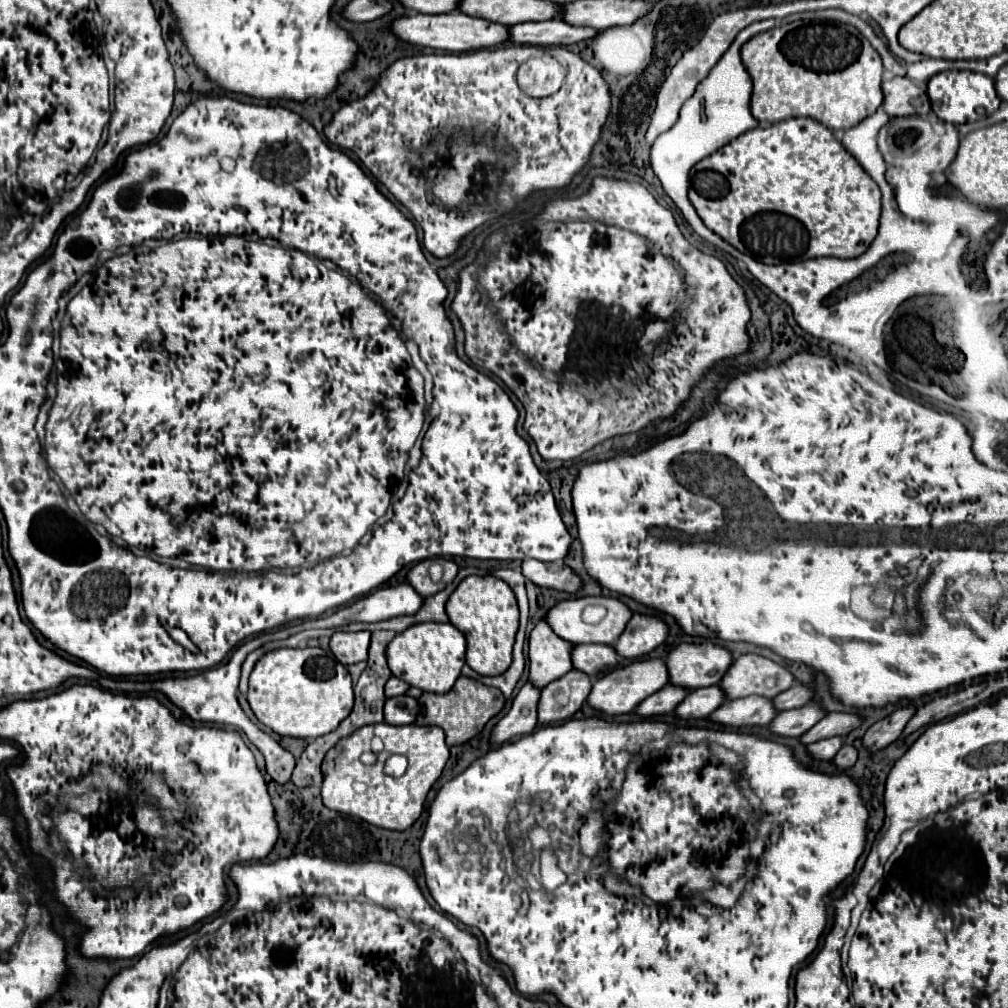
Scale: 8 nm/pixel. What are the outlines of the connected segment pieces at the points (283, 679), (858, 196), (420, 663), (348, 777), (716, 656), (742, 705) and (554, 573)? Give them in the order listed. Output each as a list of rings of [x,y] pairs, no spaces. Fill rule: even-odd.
[[[320,647],[276,649],[266,653],[250,675],[248,703],[260,723],[278,735],[314,739],[334,731],[354,705],[352,679],[328,651]]]
[[[806,117],[778,121],[766,129],[742,133],[690,169],[690,193],[696,213],[708,229],[724,237],[738,251],[762,263],[800,261],[812,257],[852,259],[862,255],[878,233],[880,189],[860,163],[834,139],[822,123]]]
[[[416,623],[408,631],[402,631],[386,647],[386,659],[392,675],[406,681],[412,687],[432,693],[448,693],[454,681],[460,677],[464,665],[466,639],[452,623]]]
[[[376,723],[360,727],[352,735],[344,737],[340,743],[342,751],[338,753],[330,749],[322,761],[324,805],[340,813],[360,817],[370,825],[392,831],[404,831],[420,817],[426,795],[442,775],[442,769],[450,757],[444,743],[444,731],[440,727]],[[374,737],[380,737],[384,741],[384,749],[376,753],[376,765],[364,765],[360,761],[360,755],[364,751],[372,751],[370,741]],[[394,753],[404,753],[408,757],[408,769],[402,777],[390,777],[384,773],[384,761]],[[404,777],[408,777],[410,781]]]
[[[682,643],[666,657],[668,685],[694,691],[718,685],[732,663],[730,651],[714,643]]]
[[[746,697],[736,701],[722,703],[712,715],[708,715],[708,721],[726,725],[726,727],[762,727],[772,721],[772,717],[778,711],[772,711],[772,701],[762,697]]]
[[[526,559],[522,561],[520,571],[528,581],[540,587],[552,587],[552,589],[560,589],[568,593],[576,593],[582,587],[580,577],[570,567],[566,567],[562,561],[544,563],[536,559]]]

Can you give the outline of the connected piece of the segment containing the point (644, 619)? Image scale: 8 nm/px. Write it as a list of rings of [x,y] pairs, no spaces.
[[[632,615],[624,633],[614,643],[614,651],[622,659],[638,659],[664,643],[668,627],[658,617]]]

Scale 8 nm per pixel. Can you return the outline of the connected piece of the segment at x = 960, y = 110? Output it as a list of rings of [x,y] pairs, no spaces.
[[[948,71],[938,73],[928,81],[928,97],[932,103],[932,111],[948,123],[972,123],[982,117],[988,117],[988,91],[994,89],[994,79],[984,77],[982,73],[968,73],[968,71]]]

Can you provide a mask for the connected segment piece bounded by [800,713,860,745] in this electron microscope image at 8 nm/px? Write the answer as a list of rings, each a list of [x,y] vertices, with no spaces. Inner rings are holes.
[[[828,713],[812,729],[808,729],[808,733],[800,735],[800,743],[802,745],[810,745],[814,741],[822,741],[822,739],[828,739],[828,737],[846,737],[858,725],[860,725],[860,717],[858,715]]]

